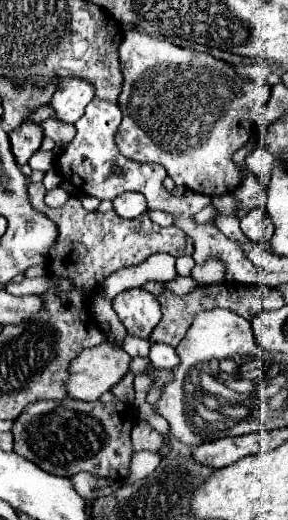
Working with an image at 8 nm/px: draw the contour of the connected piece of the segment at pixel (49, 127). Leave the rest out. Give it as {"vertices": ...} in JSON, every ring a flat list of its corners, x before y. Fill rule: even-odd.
{"vertices":[[47,119,47,121,41,121,39,125,43,129,43,135,52,139,57,145,67,147,67,143,71,143,71,139,75,137,75,127,69,123,63,123,57,119]]}

